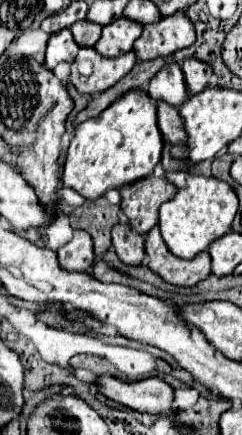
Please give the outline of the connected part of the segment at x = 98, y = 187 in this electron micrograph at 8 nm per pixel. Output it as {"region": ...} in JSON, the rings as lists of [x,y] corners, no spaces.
{"region":[[[146,90],[128,92],[128,96],[114,100],[100,116],[88,118],[76,126],[66,152],[62,182],[80,196],[96,200],[110,188],[120,188],[150,176],[162,158],[162,148],[164,140],[156,126],[156,102],[148,98]]]}

